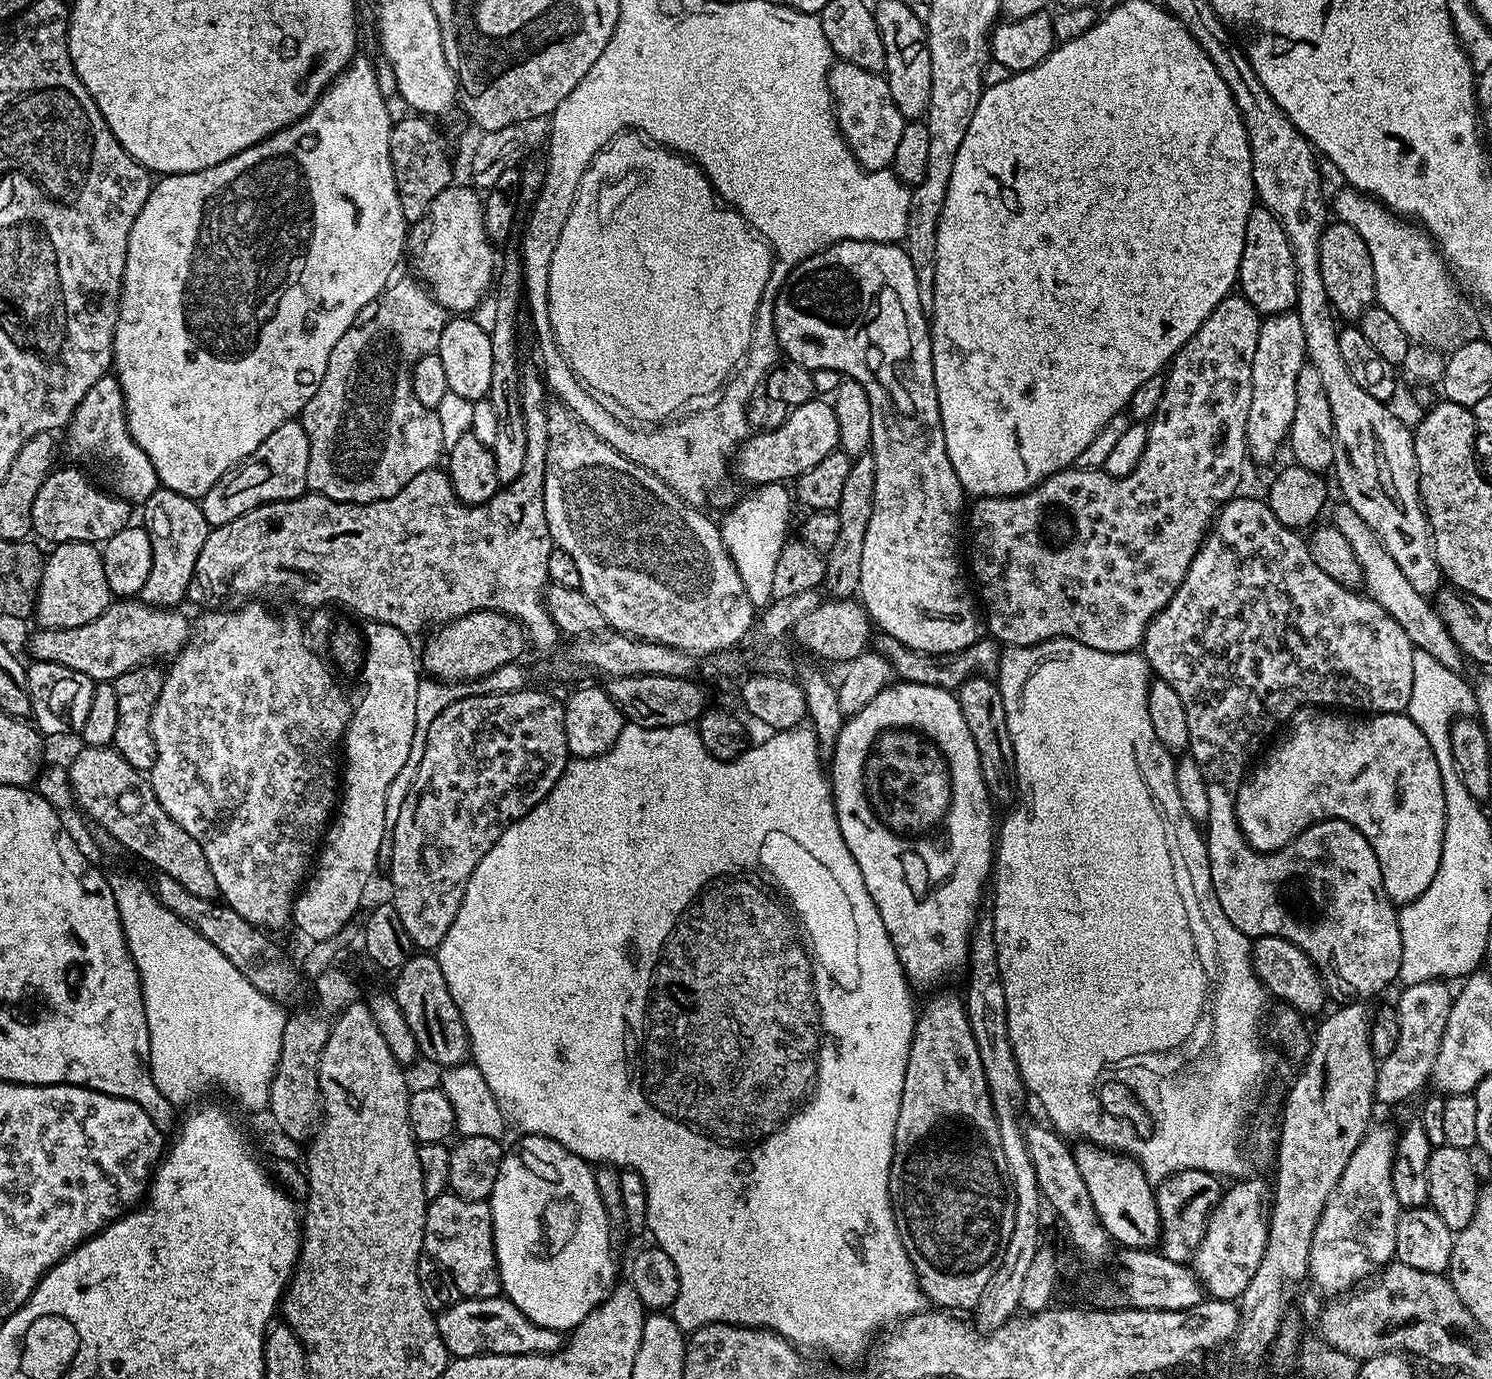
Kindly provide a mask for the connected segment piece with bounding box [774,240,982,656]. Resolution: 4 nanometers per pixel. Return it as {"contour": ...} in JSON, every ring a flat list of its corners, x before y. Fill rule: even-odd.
{"contour":[[843,240,837,244,831,244,829,248,823,248,821,252,814,254,810,259,795,265,784,280,784,285,780,288,774,306,774,326,776,327,776,337,780,343,780,351,787,359,813,370,817,368,838,370,841,377,858,381,870,398,870,422,872,423,870,455,874,458,876,467,874,514,870,514,870,526,866,526,866,542,862,546,862,574,860,575,858,596,864,609,868,611,871,623,875,627,877,624,883,635,893,636,895,640,902,642,908,648,913,648,916,652,947,656,966,650,966,646,975,644,982,636,982,616,978,611,978,600,970,587,965,565,964,568,960,565,960,515,963,512,965,515,966,512,966,504,964,508,966,493,964,487,958,482,958,474,954,474,954,466,950,466,950,458,946,454,946,442,940,421,940,407,936,397,936,383,932,369,930,320,918,298,918,282,914,278,914,266,910,262,907,252,899,243,879,244,873,240]]}

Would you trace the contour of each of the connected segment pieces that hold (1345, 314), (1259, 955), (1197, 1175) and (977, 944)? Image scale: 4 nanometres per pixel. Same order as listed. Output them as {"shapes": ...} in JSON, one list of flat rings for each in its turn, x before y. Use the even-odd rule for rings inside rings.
{"shapes":[[[1329,223,1320,239,1318,258,1322,270,1322,282,1326,285,1326,294,1335,315,1344,322,1359,321,1365,310,1373,307,1376,298,1374,266,1370,262,1370,250,1366,242,1362,242,1362,234,1358,234,1358,230,1345,224]],[[1277,936,1255,937,1252,940,1252,965,1257,978,1264,983,1264,991,1275,999,1277,996,1280,1000,1286,1000,1284,1002,1300,1013,1301,1017,1319,1017,1325,1011,1324,1003,1329,1003,1330,997,1320,971,1301,948,1294,946,1294,942]],[[1182,1170,1165,1180,1159,1181,1155,1189,1156,1205,1160,1215,1159,1251,1163,1252,1170,1262,1188,1264,1192,1255,1202,1242,1202,1234,1208,1225,1210,1214,1220,1203,1222,1195,1221,1181,1210,1172,1202,1170]],[[977,923,976,927,972,929,972,938,968,941,967,972,968,1021,972,1027,974,1042,978,1046,978,1058,982,1058,982,1070,986,1074,988,1093,992,1099,992,1109,996,1115,996,1125,998,1125,998,1134,1002,1138,1002,1154,1006,1154,1006,1166,1012,1179,1012,1189,1016,1195,1014,1230,1010,1230,1010,1242,1004,1248,1004,1256,1000,1260,1000,1265,990,1286,986,1286,982,1298,974,1309,977,1320,975,1323,981,1329,991,1330,1000,1328,1006,1321,1017,1315,1026,1274,1029,1273,1035,1252,1042,1248,1042,1243,1040,1243,1042,1193,1038,1186,1038,1174,1034,1174,1034,1162,1030,1162,1030,1154,1026,1150,1024,1128,1022,1123,1020,1124,1020,1111,1024,1108,1026,1089,1022,1074,1018,1070,1018,1062,1014,1058,1014,1050,1008,1033,1006,994,1002,990,1002,978,998,970,996,936,987,923]]]}

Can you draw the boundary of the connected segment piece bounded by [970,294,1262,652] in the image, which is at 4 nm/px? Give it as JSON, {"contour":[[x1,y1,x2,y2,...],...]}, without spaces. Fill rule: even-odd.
{"contour":[[1230,294,1222,302,1218,302,1218,306,1214,306,1206,322,1202,322,1200,329,1177,350,1167,365,1164,393,1157,406,1157,412,1153,414,1148,424,1146,450,1142,450,1142,458,1130,474,1111,476,1103,470,1092,471,1073,467,1071,470,1055,472,1041,484,1035,484,1028,492,1017,496,981,496,973,503,976,504,973,508,971,505,973,532,970,572,974,577,979,599,982,601,987,631,989,628,993,632,989,633,1001,645,1021,648,1057,638,1077,640,1086,646,1094,646,1094,650,1103,652,1134,652,1143,645,1148,623,1168,605,1170,598,1174,598,1178,586,1190,570,1190,562,1204,543,1217,512,1241,491,1239,490,1240,479,1244,476,1244,460,1246,461,1248,456,1248,443,1244,439,1246,438,1246,418,1250,414,1252,397,1252,359,1254,350,1258,346,1261,319,1255,306,1243,294]]}

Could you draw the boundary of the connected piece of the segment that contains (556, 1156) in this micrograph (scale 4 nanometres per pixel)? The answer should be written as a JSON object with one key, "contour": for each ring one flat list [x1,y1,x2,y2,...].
{"contour":[[524,1134,519,1138,521,1140,512,1149,509,1147,504,1153,500,1169,498,1170,498,1178,494,1182,494,1190,490,1197,492,1233,494,1234,496,1265,500,1271,500,1286,503,1295,518,1310,522,1310,522,1314,526,1314,526,1318,530,1318,530,1322,534,1322,538,1326,546,1326,550,1330,567,1333,569,1330,578,1327,610,1295,612,1289,618,1283,618,1277,616,1277,616,1260,612,1257,612,1235,614,1235,614,1232,609,1225,606,1210,602,1206,602,1198,598,1198,596,1174,590,1167,589,1161,583,1160,581,1156,574,1155,570,1150,566,1150,566,1146,562,1146,545,1136]]}

